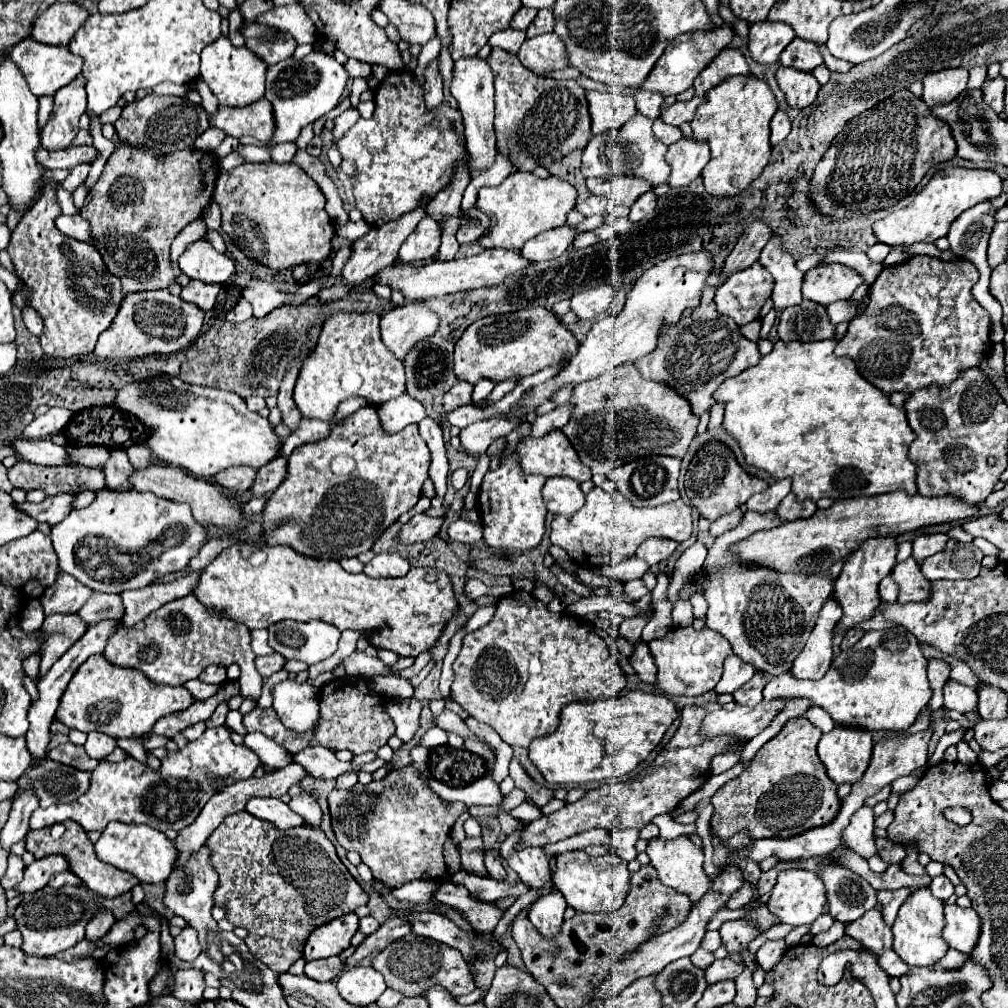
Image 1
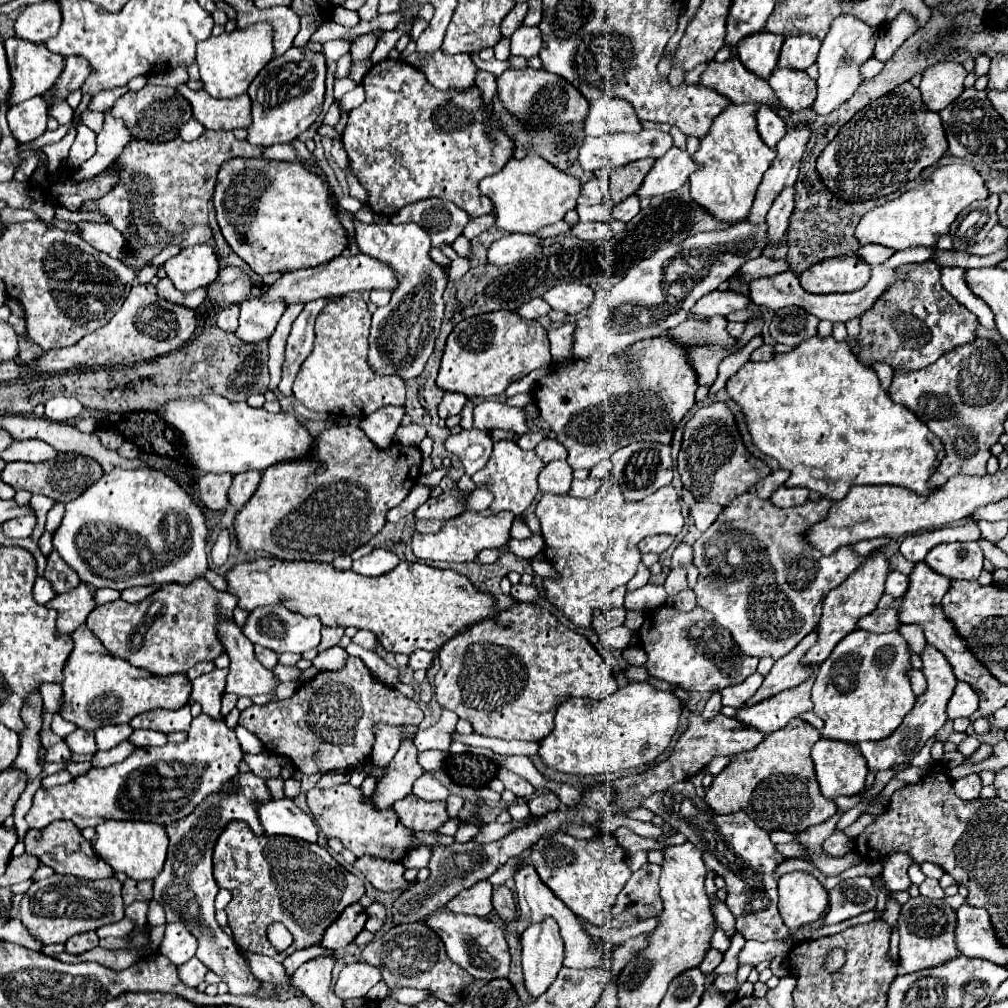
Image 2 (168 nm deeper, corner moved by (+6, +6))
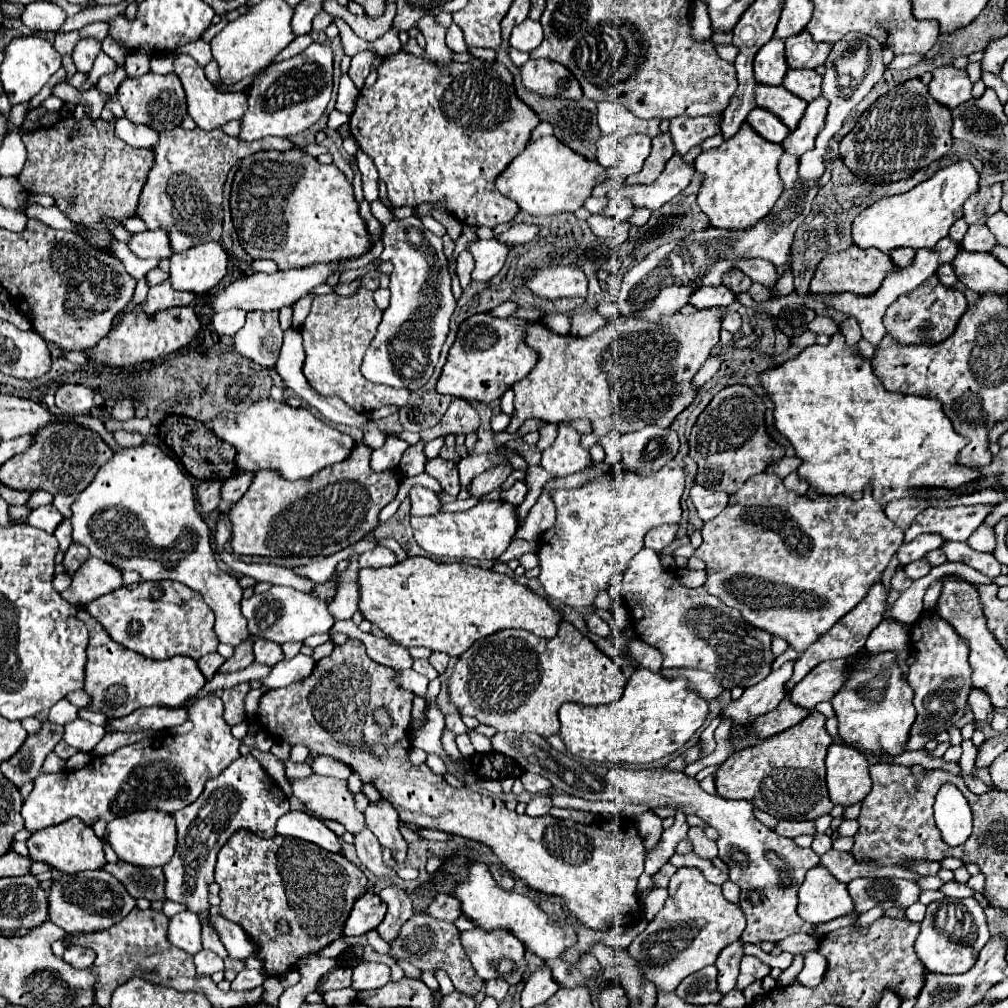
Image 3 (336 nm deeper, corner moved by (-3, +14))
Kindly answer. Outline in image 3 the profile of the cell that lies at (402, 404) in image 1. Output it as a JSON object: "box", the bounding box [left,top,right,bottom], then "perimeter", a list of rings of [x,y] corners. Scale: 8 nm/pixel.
{"box":[370,437,406,473],"perimeter":[[[386,437],[386,445],[378,451],[372,451],[372,459],[370,459],[370,469],[376,473],[384,473],[390,469],[396,469],[400,463],[402,453],[406,451],[406,443],[398,441],[394,437]]]}

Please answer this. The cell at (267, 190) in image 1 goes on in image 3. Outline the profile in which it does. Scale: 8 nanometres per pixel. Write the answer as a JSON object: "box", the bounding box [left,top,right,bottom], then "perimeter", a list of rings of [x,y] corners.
{"box":[230,147,370,269],"perimeter":[[[294,147],[290,151],[260,151],[260,153],[254,153],[250,157],[246,157],[242,161],[242,167],[238,169],[236,177],[234,177],[234,183],[236,181],[246,181],[246,189],[242,187],[240,191],[232,191],[230,193],[230,209],[232,209],[232,221],[234,221],[234,227],[238,231],[238,239],[240,239],[240,245],[244,247],[244,251],[252,257],[252,259],[272,259],[278,263],[278,269],[302,269],[302,267],[310,267],[314,263],[334,263],[334,261],[342,261],[342,259],[354,259],[354,257],[360,257],[364,253],[370,251],[370,233],[366,229],[366,221],[360,217],[358,213],[358,203],[354,199],[354,191],[352,191],[352,183],[344,177],[344,173],[336,167],[336,165],[322,165],[318,163],[310,153]]]}

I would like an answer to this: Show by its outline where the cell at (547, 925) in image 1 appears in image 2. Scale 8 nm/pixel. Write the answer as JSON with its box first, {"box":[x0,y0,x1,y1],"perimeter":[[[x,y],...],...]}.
{"box":[521,917,563,997],"perimeter":[[[553,917],[529,925],[521,935],[525,987],[533,997],[545,993],[563,967],[563,945]]]}

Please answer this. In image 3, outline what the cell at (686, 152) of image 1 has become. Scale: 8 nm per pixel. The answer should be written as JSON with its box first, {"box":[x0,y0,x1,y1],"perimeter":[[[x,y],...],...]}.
{"box":[618,153,694,211],"perimeter":[[[676,153],[670,159],[670,165],[666,165],[662,175],[658,177],[658,181],[650,185],[622,185],[618,187],[618,197],[632,201],[636,209],[646,207],[650,211],[656,211],[688,187],[692,173],[694,167],[684,163],[682,157]]]}

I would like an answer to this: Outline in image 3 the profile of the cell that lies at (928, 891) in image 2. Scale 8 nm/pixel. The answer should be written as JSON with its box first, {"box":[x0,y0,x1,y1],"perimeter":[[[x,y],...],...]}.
{"box":[942,881,976,899],"perimeter":[[[948,881],[948,883],[944,883],[942,893],[944,893],[946,897],[952,897],[952,899],[966,899],[966,897],[974,897],[974,895],[976,895],[968,885],[964,885],[964,883],[956,883],[956,881]]]}

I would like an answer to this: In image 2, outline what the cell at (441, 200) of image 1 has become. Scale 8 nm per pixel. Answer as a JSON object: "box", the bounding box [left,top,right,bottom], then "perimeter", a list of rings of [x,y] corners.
{"box":[389,199,471,247],"perimeter":[[[423,199],[413,205],[407,205],[389,221],[395,225],[413,221],[429,233],[433,247],[441,247],[441,243],[455,241],[463,233],[463,227],[471,221],[471,217],[451,201]]]}

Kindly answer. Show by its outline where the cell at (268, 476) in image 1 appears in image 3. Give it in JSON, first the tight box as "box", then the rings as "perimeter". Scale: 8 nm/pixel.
{"box":[220,471,252,503],"perimeter":[[[240,471],[238,477],[232,477],[230,481],[224,481],[222,491],[220,491],[222,499],[228,501],[228,503],[236,503],[246,493],[246,489],[250,487],[250,481],[252,481],[252,475],[244,473],[244,471]]]}

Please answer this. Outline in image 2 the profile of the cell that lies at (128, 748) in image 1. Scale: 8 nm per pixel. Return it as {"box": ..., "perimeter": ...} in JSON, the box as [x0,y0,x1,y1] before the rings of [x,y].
{"box":[95,725,133,751],"perimeter":[[[107,725],[95,731],[95,739],[97,739],[97,747],[101,751],[113,749],[115,745],[119,745],[121,741],[127,741],[131,737],[133,729],[129,725]]]}

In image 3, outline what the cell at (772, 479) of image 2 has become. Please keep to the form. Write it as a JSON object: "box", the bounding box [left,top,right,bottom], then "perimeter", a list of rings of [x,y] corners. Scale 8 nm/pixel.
{"box":[766,457,800,479],"perimeter":[[[782,457],[780,461],[772,463],[766,471],[768,471],[768,473],[774,473],[774,475],[778,475],[778,477],[784,479],[784,477],[790,475],[792,471],[796,471],[798,465],[800,465],[800,459],[798,459],[798,457]]]}

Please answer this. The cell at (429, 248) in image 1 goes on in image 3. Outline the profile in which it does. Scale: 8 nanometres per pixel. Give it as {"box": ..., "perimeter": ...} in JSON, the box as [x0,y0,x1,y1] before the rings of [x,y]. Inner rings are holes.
{"box":[360,217,456,391],"perimeter":[[[416,217],[394,219],[384,227],[384,251],[380,259],[388,259],[394,265],[390,275],[392,299],[360,371],[372,383],[418,391],[432,377],[456,307],[450,291],[448,259],[442,253],[442,239],[428,231]],[[414,233],[420,233],[420,239],[414,239]]]}

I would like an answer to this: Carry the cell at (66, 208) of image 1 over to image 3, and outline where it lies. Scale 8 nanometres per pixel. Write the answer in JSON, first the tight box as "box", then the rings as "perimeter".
{"box":[124,53,151,77],"perimeter":[[[132,53],[128,56],[124,64],[128,77],[140,77],[140,75],[150,71],[149,63],[151,57],[149,55]]]}

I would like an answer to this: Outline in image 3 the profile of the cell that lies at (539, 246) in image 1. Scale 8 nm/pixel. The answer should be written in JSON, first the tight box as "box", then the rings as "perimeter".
{"box":[466,239,508,283],"perimeter":[[[476,239],[476,241],[468,243],[466,249],[474,257],[472,281],[480,281],[480,283],[486,283],[494,275],[498,275],[498,271],[504,267],[506,253],[508,253],[508,245],[502,245],[496,239],[490,239],[490,241]]]}

